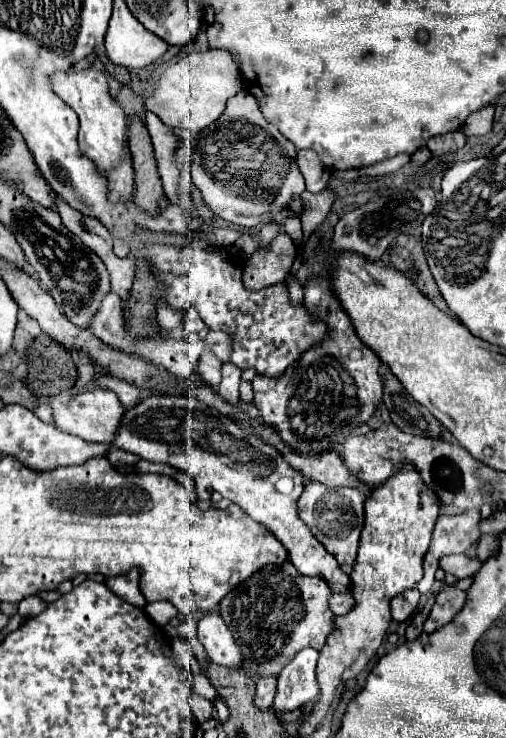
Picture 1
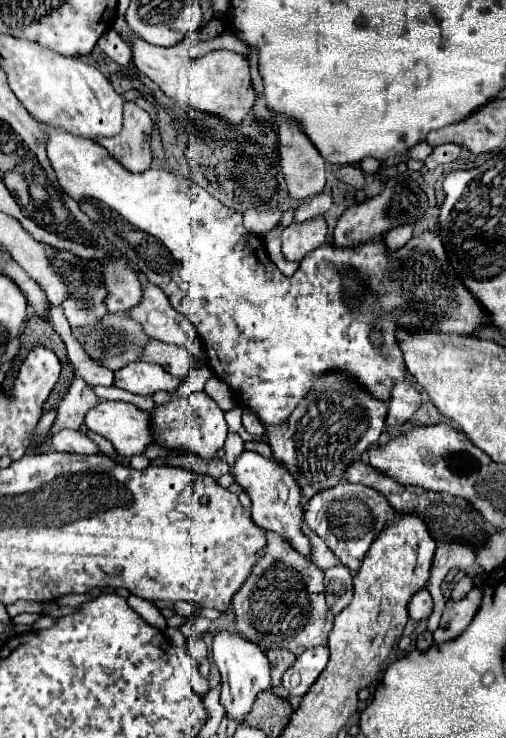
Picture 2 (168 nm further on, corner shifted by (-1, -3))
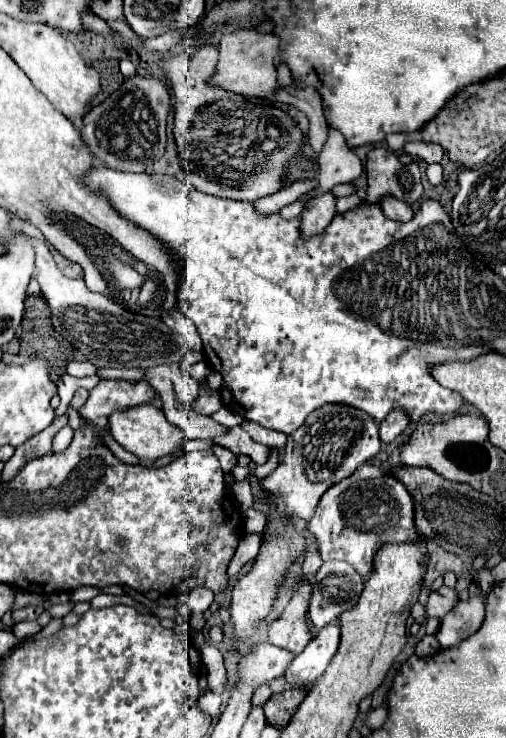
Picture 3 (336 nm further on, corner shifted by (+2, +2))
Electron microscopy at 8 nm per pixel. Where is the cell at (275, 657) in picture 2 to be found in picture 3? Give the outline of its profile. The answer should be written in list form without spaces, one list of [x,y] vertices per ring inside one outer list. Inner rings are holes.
[[[304,578],[298,584],[288,606],[284,608],[282,616],[276,618],[270,626],[268,636],[274,646],[288,648],[288,650],[300,654],[304,650],[304,646],[312,640],[312,634],[308,630],[308,620],[306,620],[310,594],[312,594],[312,582],[310,582],[310,578]]]

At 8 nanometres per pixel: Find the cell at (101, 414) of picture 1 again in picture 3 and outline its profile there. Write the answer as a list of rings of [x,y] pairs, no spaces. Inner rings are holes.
[[[142,404],[136,408],[128,408],[124,412],[116,412],[110,416],[110,432],[114,436],[114,440],[124,446],[128,452],[132,452],[138,458],[148,458],[148,460],[156,460],[162,458],[166,454],[180,454],[184,450],[186,444],[186,436],[184,432],[170,424],[164,416],[164,412],[152,404]]]

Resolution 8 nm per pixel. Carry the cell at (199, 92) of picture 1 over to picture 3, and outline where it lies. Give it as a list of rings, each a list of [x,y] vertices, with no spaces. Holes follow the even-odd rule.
[[[254,26],[240,28],[232,34],[224,34],[218,46],[220,58],[216,64],[216,76],[212,76],[212,84],[220,84],[220,88],[228,88],[236,94],[260,96],[266,100],[274,100],[280,88],[276,86],[276,58],[280,50],[280,38],[274,34],[262,34]]]

